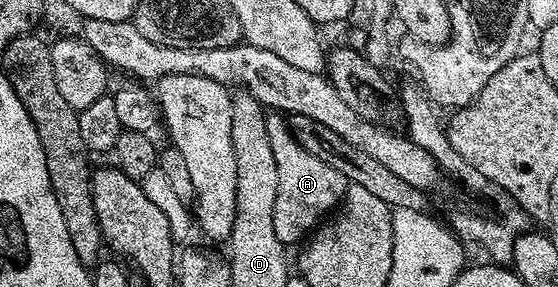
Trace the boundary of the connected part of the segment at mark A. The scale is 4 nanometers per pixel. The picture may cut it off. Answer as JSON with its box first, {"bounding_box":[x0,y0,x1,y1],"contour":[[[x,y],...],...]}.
{"bounding_box":[267,115,348,245],"contour":[[[268,115],[267,129],[269,142],[273,142],[273,158],[277,158],[277,203],[273,206],[273,230],[277,230],[277,238],[283,245],[298,245],[328,215],[326,212],[331,207],[334,209],[347,195],[348,181],[335,168],[299,144],[282,115]]]}

